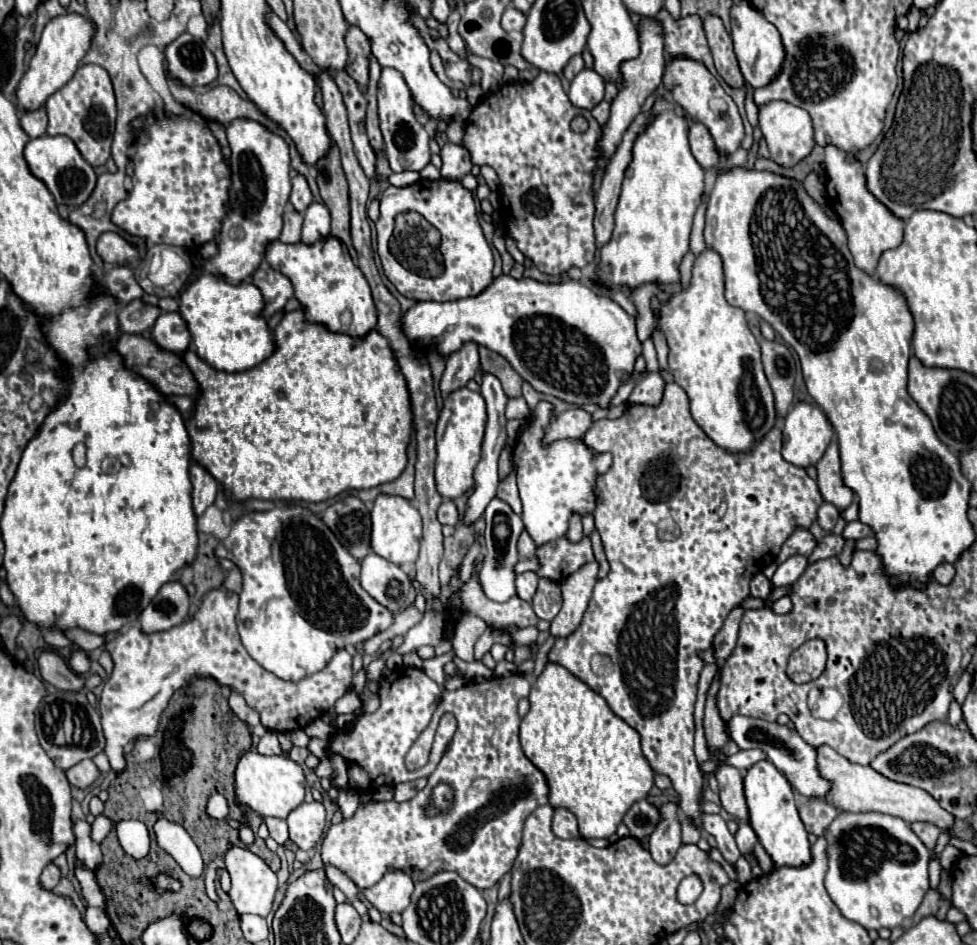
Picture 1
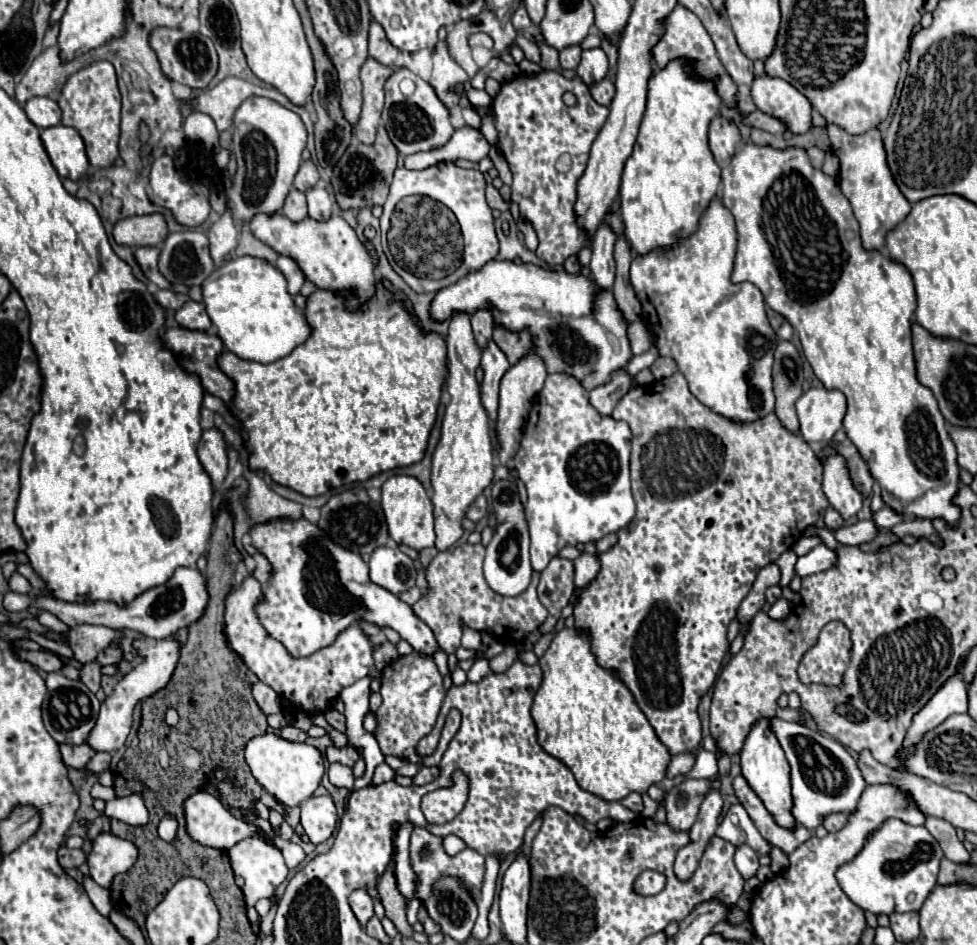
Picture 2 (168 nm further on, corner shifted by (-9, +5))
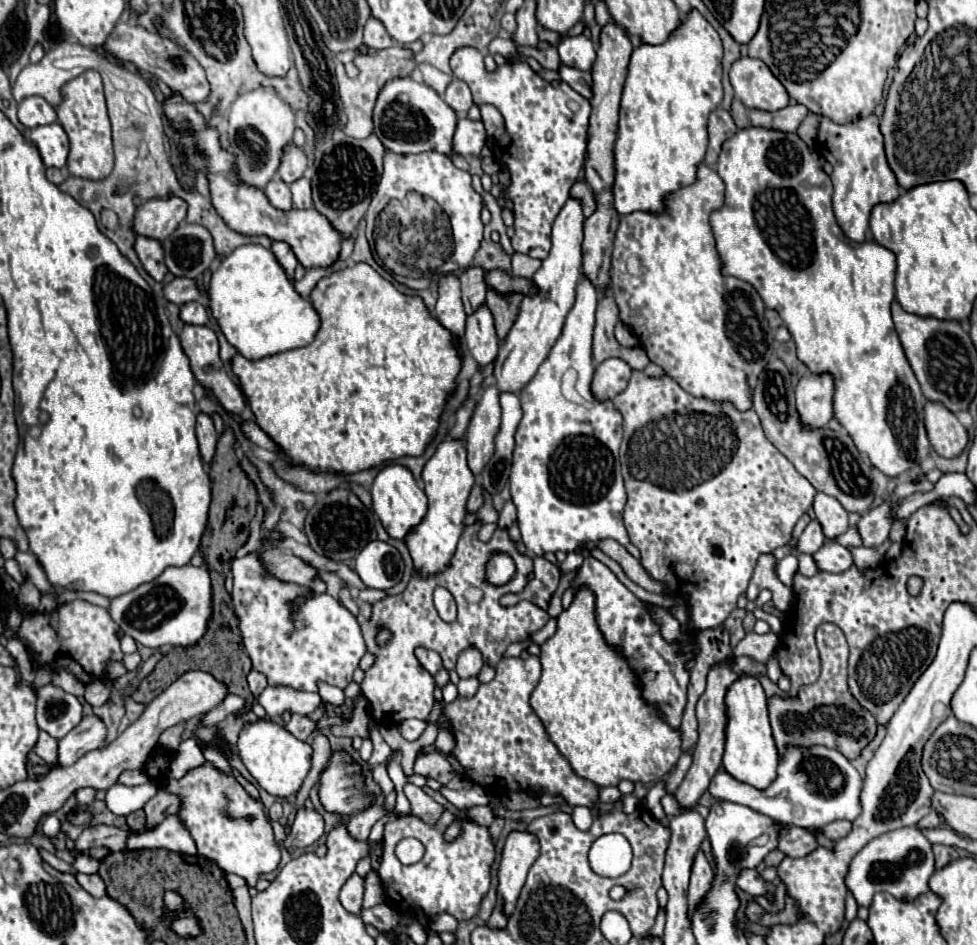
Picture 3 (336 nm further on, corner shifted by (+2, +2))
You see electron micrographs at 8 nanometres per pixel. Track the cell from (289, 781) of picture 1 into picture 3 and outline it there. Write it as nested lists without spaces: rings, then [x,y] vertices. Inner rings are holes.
[[[259,719],[257,723],[249,723],[243,727],[239,741],[237,741],[237,753],[243,761],[243,765],[249,769],[249,773],[255,777],[259,787],[263,787],[269,795],[287,799],[291,795],[297,795],[301,789],[301,783],[305,781],[309,769],[311,769],[311,747],[303,741],[297,741],[291,733],[287,733],[283,727],[269,719]]]

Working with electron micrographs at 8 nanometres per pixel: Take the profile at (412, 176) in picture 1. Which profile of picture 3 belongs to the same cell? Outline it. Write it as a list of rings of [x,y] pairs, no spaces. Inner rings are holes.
[[[471,119],[457,121],[451,157],[455,157],[455,155],[463,155],[463,157],[479,155],[483,145],[485,145],[485,127],[481,121],[471,121]]]

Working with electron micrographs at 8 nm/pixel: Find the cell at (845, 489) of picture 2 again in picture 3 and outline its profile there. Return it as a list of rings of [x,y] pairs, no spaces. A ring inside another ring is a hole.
[[[819,491],[815,495],[813,509],[815,509],[817,521],[821,523],[823,533],[825,533],[827,539],[835,539],[837,535],[841,535],[841,533],[845,533],[849,529],[849,523],[847,523],[849,515],[835,497],[829,497],[829,495]]]

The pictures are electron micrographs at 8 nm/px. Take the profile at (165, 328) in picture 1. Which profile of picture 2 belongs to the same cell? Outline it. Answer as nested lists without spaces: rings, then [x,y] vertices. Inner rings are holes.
[[[186,302],[178,312],[176,312],[176,322],[184,328],[190,328],[190,330],[208,330],[212,326],[206,310],[204,310],[204,304],[202,302]]]

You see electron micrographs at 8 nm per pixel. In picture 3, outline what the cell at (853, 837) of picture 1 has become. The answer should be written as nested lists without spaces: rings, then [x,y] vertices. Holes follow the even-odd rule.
[[[901,827],[869,841],[851,861],[845,875],[845,887],[853,893],[857,905],[871,907],[875,893],[891,893],[901,901],[915,901],[927,893],[927,881],[933,875],[933,851],[927,837],[917,827]]]

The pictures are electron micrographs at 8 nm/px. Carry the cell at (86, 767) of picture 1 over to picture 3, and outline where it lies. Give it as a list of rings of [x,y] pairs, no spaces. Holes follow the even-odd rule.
[[[39,733],[39,741],[35,745],[35,753],[49,765],[59,765],[57,761],[57,739],[49,737],[47,733]]]

